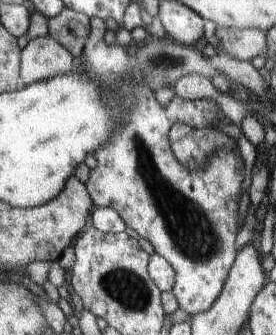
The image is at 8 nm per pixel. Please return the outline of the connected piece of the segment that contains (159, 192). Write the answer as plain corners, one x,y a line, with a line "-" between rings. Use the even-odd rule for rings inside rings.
91,18
91,32
83,49
82,59
90,63
90,73
100,87
102,99
112,101
112,131
106,143
94,151
92,157
97,163
91,168
85,186
94,207
111,207
126,222
128,227
150,241
155,253
166,259
174,269
175,283
172,295
178,301
180,310
188,315
206,313
220,297
230,268
236,259
236,235
239,226
239,204
244,190
244,161
238,152
217,150
202,170
190,171
182,167
174,157
169,145
169,131
174,124
181,123
196,129
220,126
216,117
216,103
210,99
184,100
175,96
162,107
154,93
140,81
132,79
132,63
127,51
121,46
108,45
104,42
107,26
100,18

